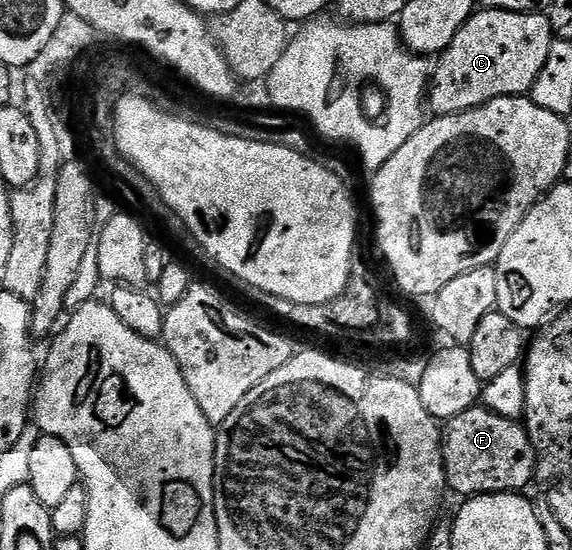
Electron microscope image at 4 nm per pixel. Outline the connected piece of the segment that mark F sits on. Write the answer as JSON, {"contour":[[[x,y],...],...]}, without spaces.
{"contour":[[[477,406],[462,410],[442,428],[444,479],[460,498],[485,496],[491,492],[519,492],[538,476],[538,457],[528,429],[519,420],[494,414],[489,408]]]}

